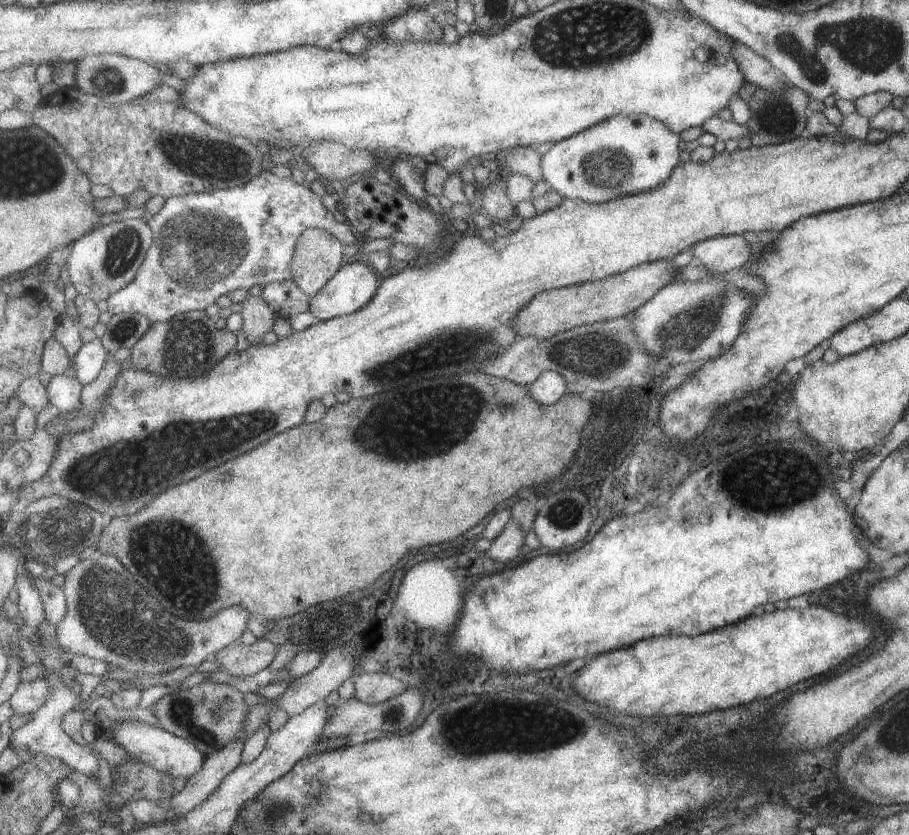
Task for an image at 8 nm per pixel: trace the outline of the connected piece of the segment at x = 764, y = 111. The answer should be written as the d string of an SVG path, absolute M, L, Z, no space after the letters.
M788 84L788 88L780 90L780 94L772 94L770 90L759 88L754 96L745 102L751 110L751 118L746 126L750 126L752 134L749 139L754 147L777 145L807 134L810 97L801 88Z

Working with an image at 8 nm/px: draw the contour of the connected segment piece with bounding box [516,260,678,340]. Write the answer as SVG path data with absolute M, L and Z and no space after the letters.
M656 260L608 278L542 292L524 308L520 318L516 318L516 330L520 330L521 337L536 336L548 340L584 325L625 317L656 296L663 286L674 282L677 274L678 269L673 267L672 260Z

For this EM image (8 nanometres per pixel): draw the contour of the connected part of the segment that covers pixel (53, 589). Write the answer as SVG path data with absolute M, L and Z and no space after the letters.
M51 573L41 577L32 576L32 578L38 584L38 590L41 590L42 598L46 602L50 623L58 628L68 616L69 602L65 588L56 586L52 582Z

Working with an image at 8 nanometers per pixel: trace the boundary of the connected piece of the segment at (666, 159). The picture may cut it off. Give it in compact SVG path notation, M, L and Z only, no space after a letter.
M616 114L602 121L592 130L584 130L576 136L556 143L544 156L544 176L550 189L564 194L566 198L582 199L594 204L604 204L620 196L646 192L671 177L672 170L680 164L680 141L682 137L672 132L664 122L646 114Z

